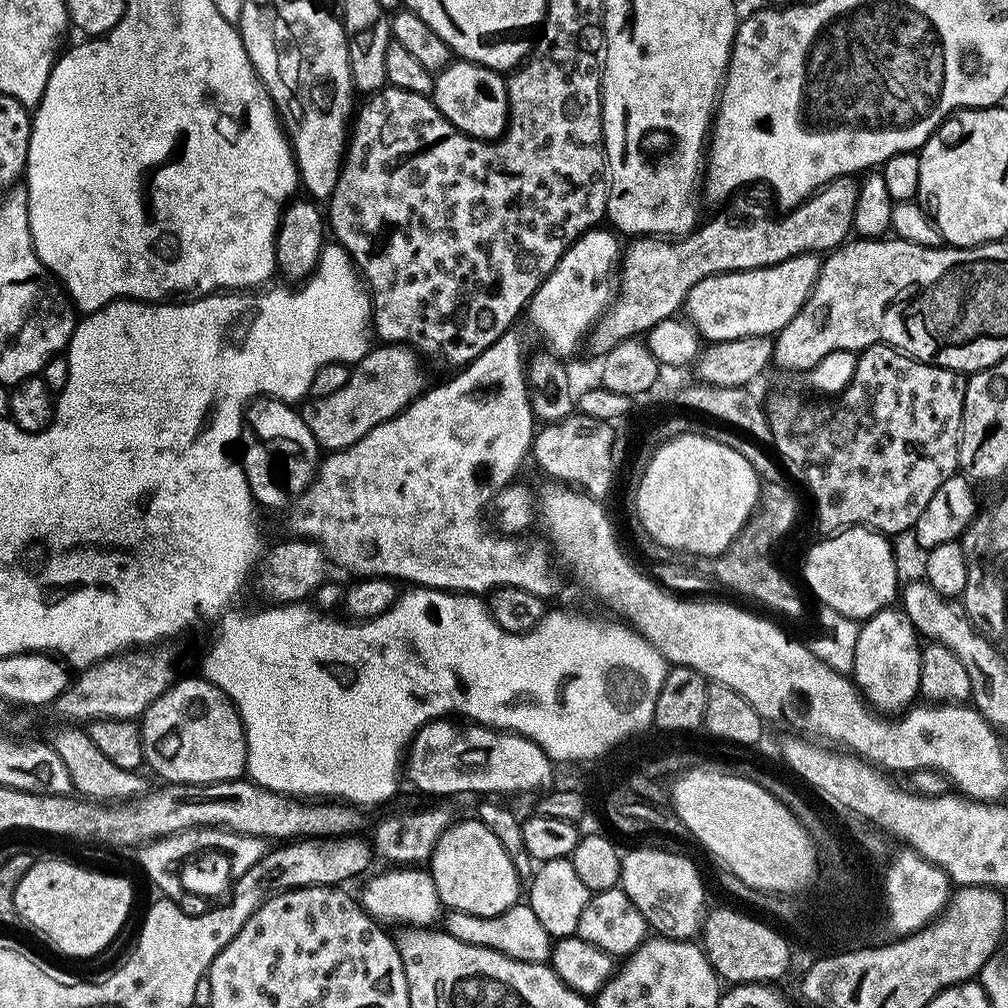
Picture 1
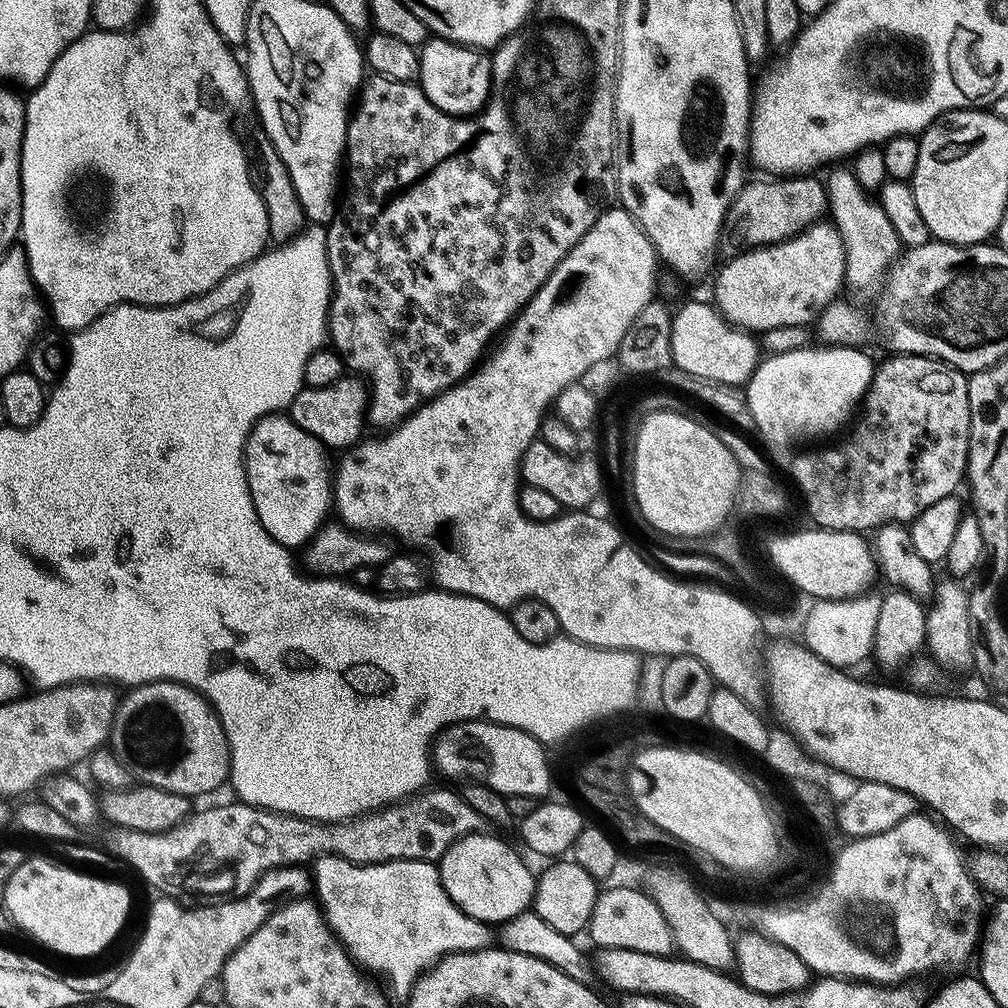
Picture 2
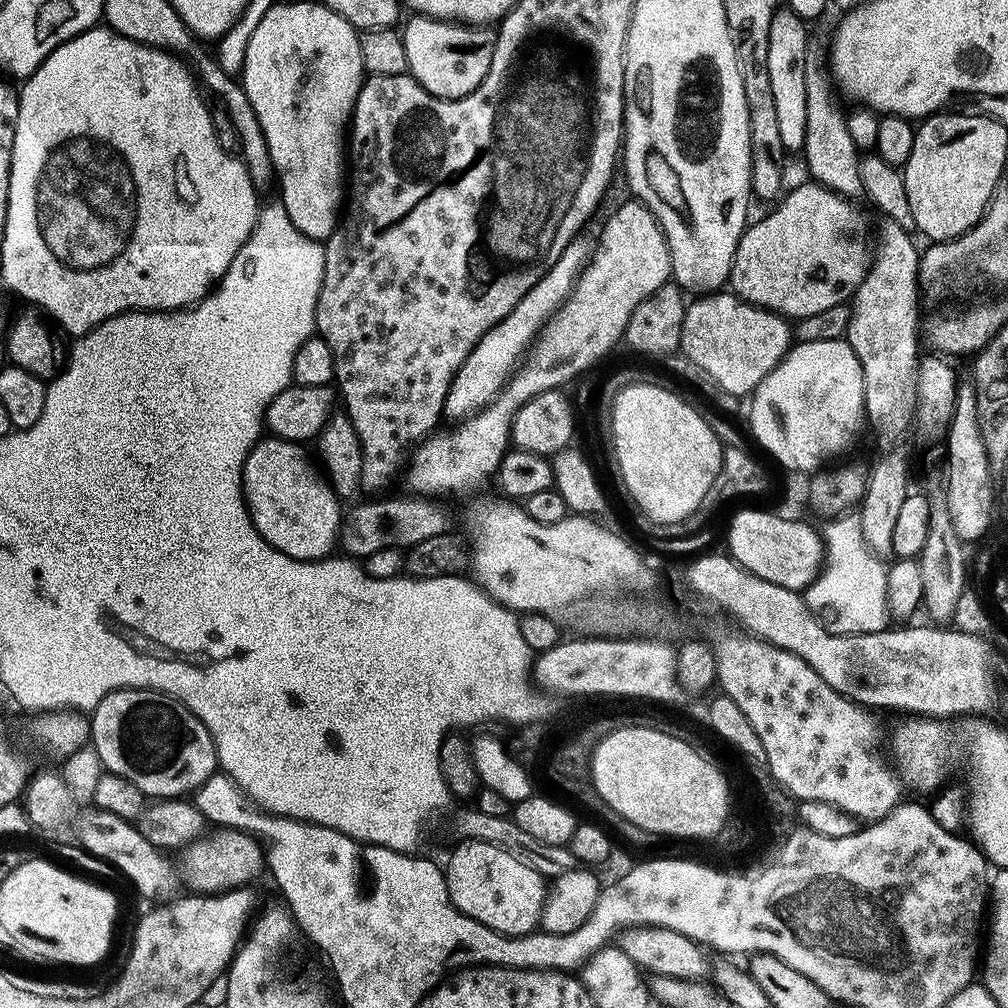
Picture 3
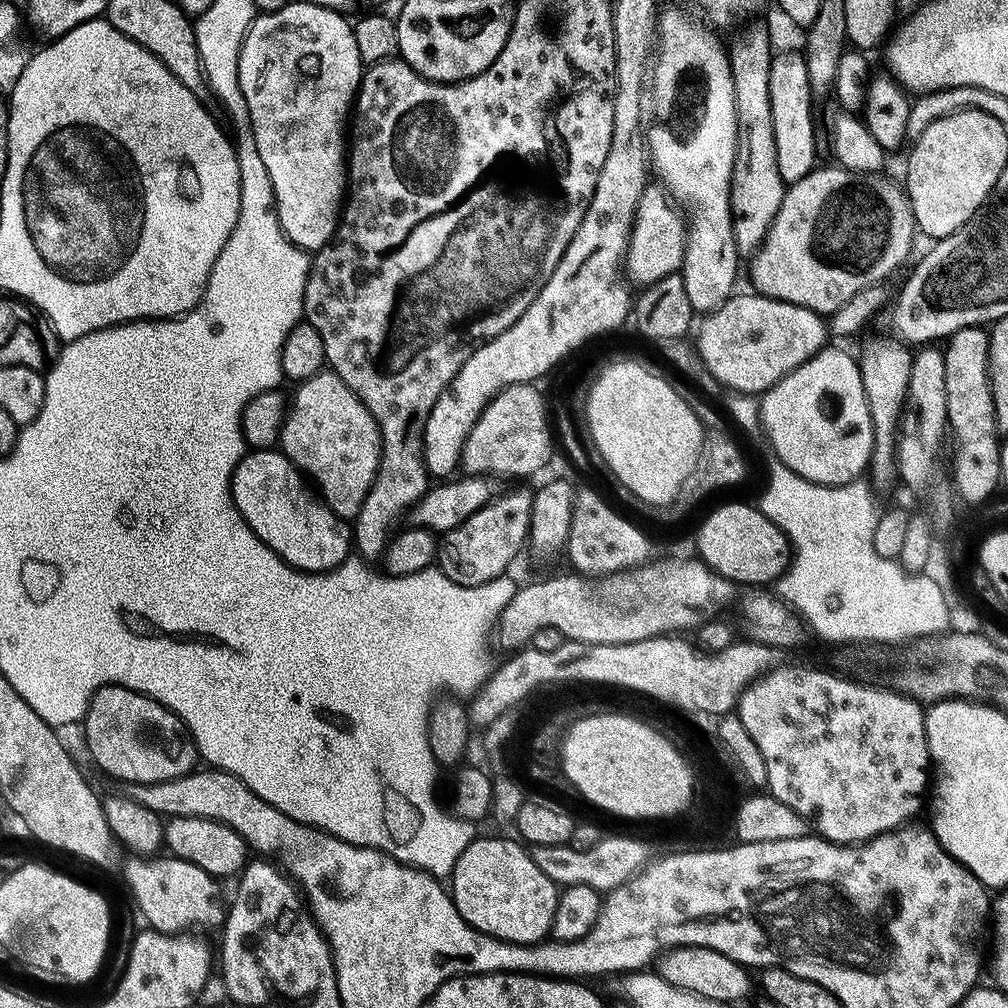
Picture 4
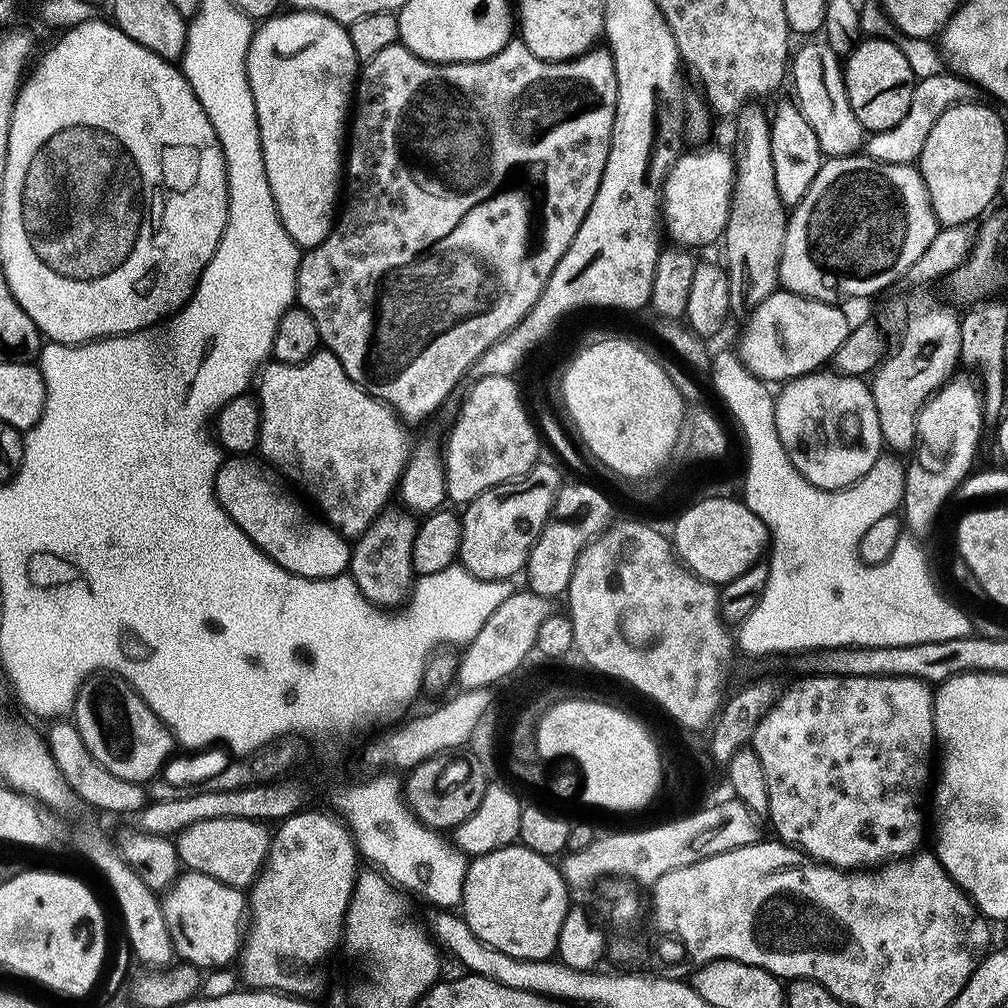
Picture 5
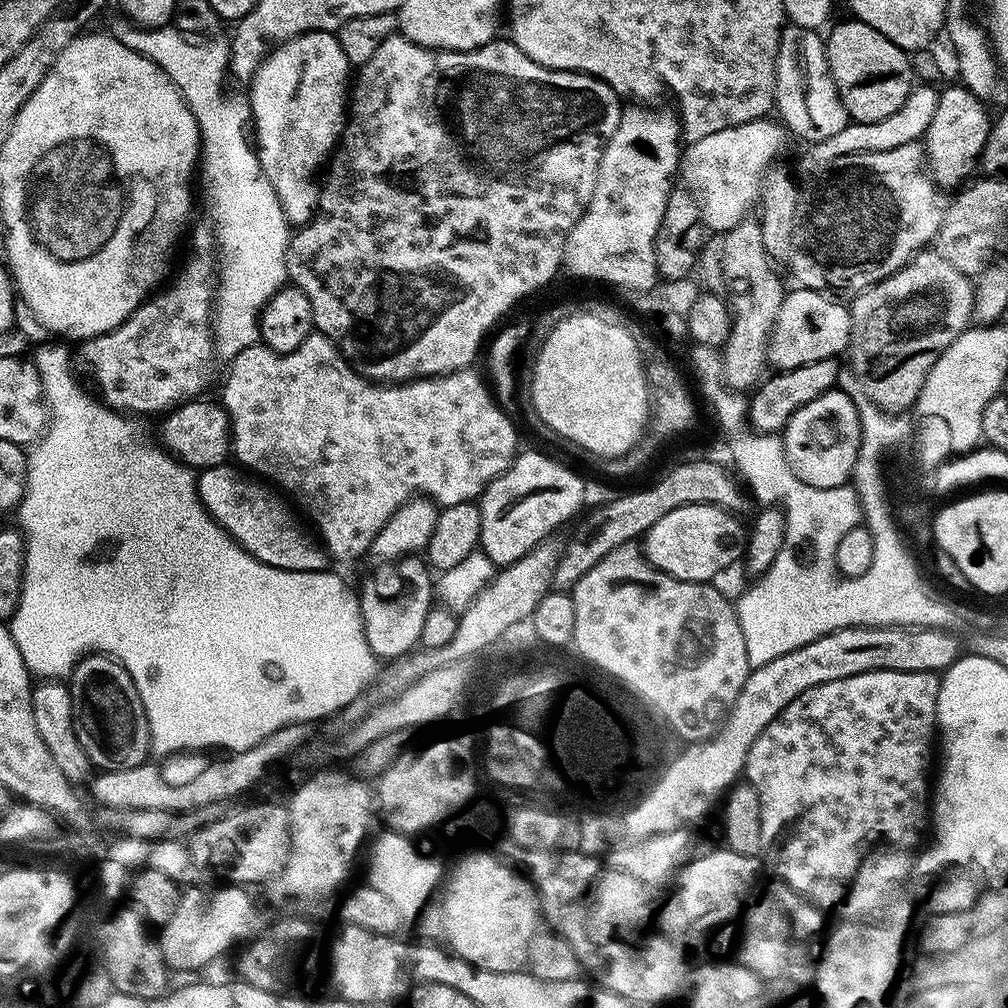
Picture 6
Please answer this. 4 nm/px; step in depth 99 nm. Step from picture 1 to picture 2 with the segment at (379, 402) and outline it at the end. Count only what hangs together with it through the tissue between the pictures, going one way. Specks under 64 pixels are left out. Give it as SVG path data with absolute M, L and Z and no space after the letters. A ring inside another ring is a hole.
M348 379L335 380L325 388L305 386L292 399L290 405L290 419L302 430L311 434L315 440L319 440L328 450L332 450L332 448L351 449L361 439L360 431L366 428L366 413L370 399L369 389L363 379Z

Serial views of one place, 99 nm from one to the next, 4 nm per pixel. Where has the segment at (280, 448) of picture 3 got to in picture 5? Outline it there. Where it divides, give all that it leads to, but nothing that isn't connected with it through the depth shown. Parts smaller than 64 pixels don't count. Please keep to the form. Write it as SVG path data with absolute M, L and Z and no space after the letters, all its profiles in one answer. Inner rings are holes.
M236 454L221 463L216 472L216 497L222 510L226 510L236 525L287 572L311 580L345 575L352 557L349 541L327 520L316 514L311 516L303 502L292 496L288 489L291 487L267 463L252 459L256 458Z

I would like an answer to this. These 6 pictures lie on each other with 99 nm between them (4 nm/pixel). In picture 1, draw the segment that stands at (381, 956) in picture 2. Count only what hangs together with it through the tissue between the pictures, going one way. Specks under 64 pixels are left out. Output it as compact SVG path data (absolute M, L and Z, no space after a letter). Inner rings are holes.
M396 866L391 870L393 872L384 872L381 876L369 875L363 881L364 889L358 895L360 907L384 926L400 924L399 926L426 928L435 925L441 919L442 905L431 871L420 866Z

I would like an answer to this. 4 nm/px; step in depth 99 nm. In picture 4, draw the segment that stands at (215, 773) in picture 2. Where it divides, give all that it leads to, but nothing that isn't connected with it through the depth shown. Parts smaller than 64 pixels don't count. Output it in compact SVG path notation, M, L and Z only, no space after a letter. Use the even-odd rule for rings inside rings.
M121 684L96 689L88 701L88 715L82 721L88 740L88 755L104 772L128 784L153 784L186 776L198 764L192 735L180 717L165 704L143 696Z

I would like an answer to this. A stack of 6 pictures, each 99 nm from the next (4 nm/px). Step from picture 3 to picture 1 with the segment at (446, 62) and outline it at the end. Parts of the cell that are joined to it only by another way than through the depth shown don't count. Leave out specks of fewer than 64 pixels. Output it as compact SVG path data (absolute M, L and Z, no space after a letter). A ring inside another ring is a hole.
M453 59L435 73L430 99L459 132L465 132L476 140L495 142L504 135L508 126L508 86L505 77L493 68Z

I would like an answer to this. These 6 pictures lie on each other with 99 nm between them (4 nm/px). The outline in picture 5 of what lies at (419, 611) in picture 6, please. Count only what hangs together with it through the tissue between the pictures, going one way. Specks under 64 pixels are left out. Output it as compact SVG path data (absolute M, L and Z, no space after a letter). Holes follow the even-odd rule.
M389 507L376 517L376 521L365 532L355 537L351 545L352 557L348 572L360 593L377 608L395 610L408 599L414 583L411 551L418 520L413 513L399 507Z

